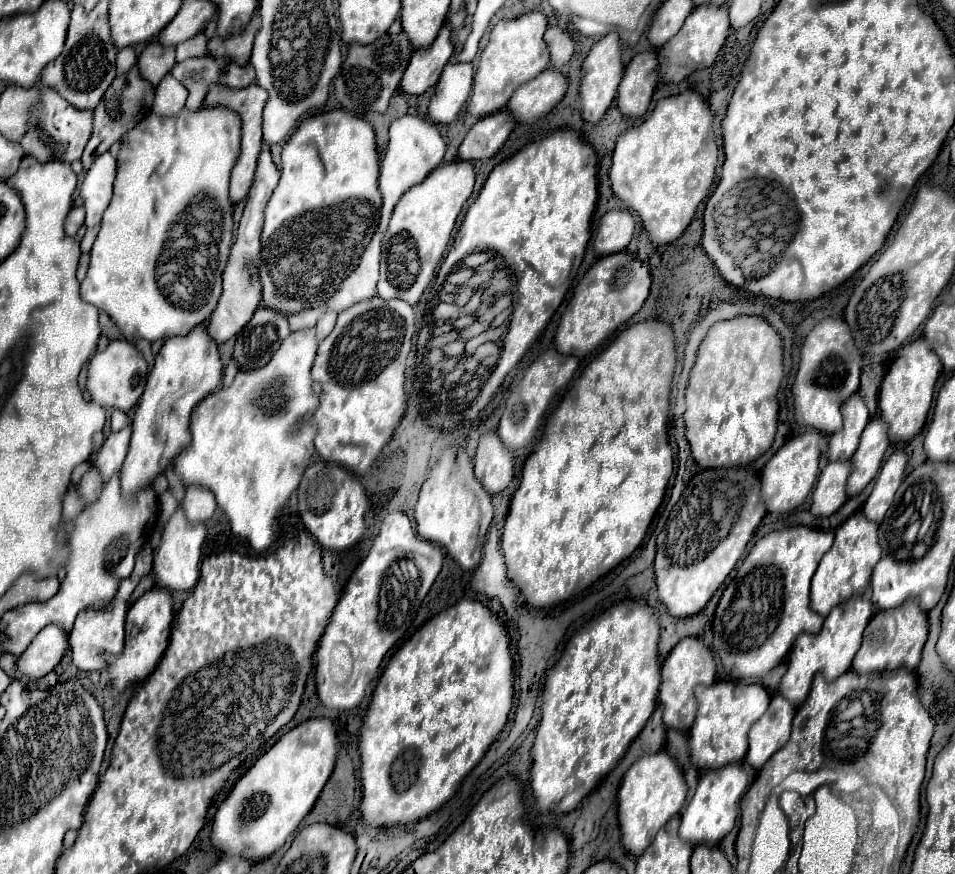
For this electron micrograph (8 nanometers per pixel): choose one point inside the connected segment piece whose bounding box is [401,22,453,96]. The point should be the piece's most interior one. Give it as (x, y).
(424, 69)

